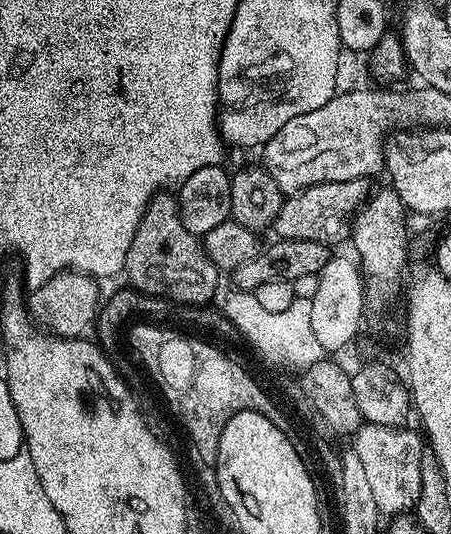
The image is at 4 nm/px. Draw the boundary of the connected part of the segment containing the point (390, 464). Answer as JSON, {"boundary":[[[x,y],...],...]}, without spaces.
{"boundary":[[[371,424],[371,430],[367,430],[375,434],[377,442],[369,444],[371,466],[365,466],[365,471],[377,501],[377,510],[387,518],[410,513],[421,494],[421,462],[425,455],[425,440],[418,431],[417,433],[410,432],[409,429],[410,427],[407,426],[390,428],[380,424]]]}

